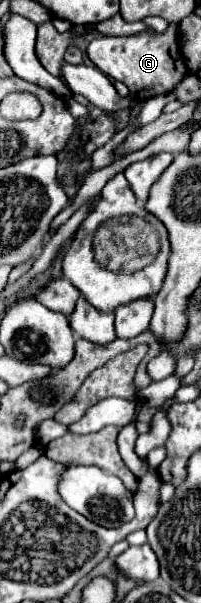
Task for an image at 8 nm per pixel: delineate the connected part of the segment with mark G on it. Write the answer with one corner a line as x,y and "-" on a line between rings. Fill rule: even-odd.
169,24
165,34
143,32
137,36
99,36
89,48
87,56
93,64
109,78
121,80
133,98
147,100
159,94
167,94
175,90
175,86
183,80
183,54
179,48
179,26

